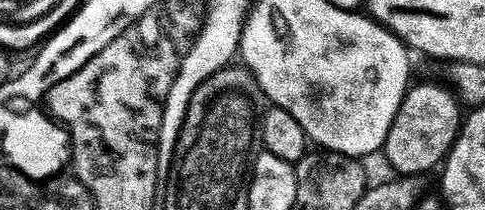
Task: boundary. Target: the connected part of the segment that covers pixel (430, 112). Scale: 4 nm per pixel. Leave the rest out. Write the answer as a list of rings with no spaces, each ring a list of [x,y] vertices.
[[[420,83],[409,86],[404,92],[402,105],[398,105],[398,113],[394,113],[394,121],[386,133],[386,141],[382,148],[382,156],[393,167],[397,176],[423,176],[423,171],[428,171],[431,167],[439,168],[443,164],[452,142],[460,133],[462,122],[462,107],[453,95],[451,90],[446,87],[439,87],[436,83]]]

